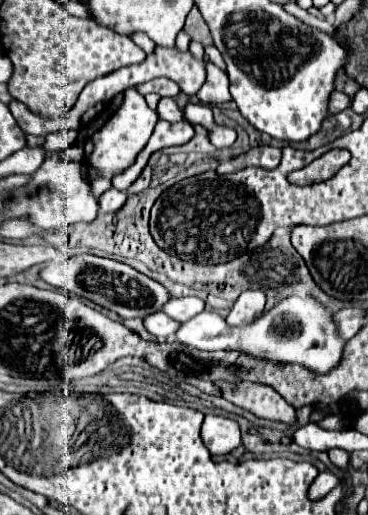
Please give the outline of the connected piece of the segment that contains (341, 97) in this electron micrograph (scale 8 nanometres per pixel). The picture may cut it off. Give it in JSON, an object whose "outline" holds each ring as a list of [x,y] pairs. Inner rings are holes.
{"outline":[[[333,91],[329,95],[329,103],[327,105],[329,105],[331,113],[339,113],[339,111],[343,111],[343,109],[349,107],[349,95],[345,95],[341,91]]]}

